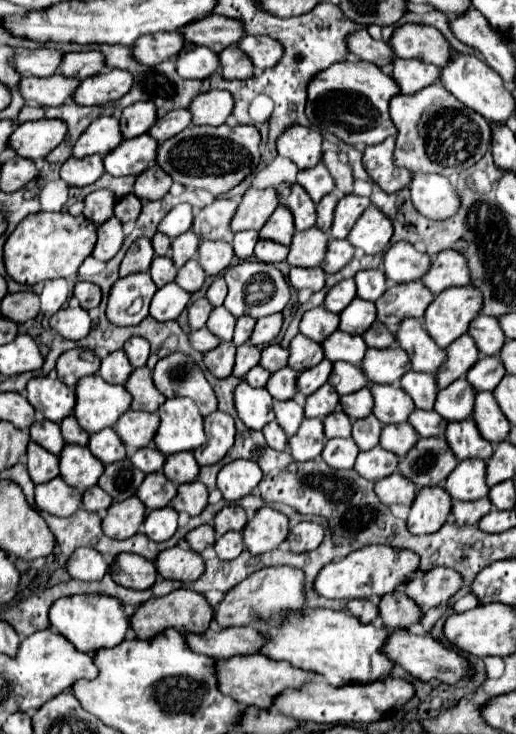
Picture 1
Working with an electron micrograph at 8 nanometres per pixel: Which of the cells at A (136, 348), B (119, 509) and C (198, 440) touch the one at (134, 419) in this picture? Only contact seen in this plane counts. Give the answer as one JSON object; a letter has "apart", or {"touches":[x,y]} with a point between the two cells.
{"A":"apart","B":"apart","C":{"touches":[158,427]}}

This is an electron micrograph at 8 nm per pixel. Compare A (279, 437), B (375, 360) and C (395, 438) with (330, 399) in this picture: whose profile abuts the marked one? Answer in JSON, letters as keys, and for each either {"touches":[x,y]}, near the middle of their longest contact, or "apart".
{"A":"apart","B":"apart","C":"apart"}

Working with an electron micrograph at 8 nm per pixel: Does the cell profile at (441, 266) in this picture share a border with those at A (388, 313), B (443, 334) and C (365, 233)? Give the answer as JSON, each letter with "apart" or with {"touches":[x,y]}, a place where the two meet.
{"A":{"touches":[427,287]},"B":{"touches":[451,287]},"C":"apart"}

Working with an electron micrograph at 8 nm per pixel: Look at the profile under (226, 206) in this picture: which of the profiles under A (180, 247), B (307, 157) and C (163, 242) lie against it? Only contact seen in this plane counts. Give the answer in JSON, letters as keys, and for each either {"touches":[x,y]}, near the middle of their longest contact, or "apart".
{"A":{"touches":[196,234]},"B":"apart","C":"apart"}

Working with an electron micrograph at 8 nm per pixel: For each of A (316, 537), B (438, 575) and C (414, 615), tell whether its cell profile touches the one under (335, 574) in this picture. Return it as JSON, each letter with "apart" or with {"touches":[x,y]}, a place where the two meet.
{"A":"apart","B":{"touches":[411,577]},"C":{"touches":[387,593]}}

